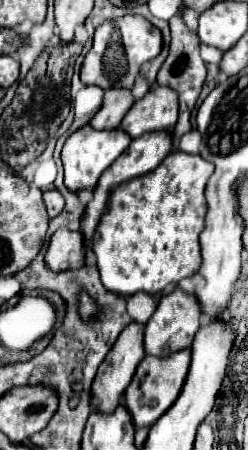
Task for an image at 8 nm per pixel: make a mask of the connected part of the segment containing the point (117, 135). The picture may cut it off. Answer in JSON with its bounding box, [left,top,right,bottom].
[62,125,132,191]

